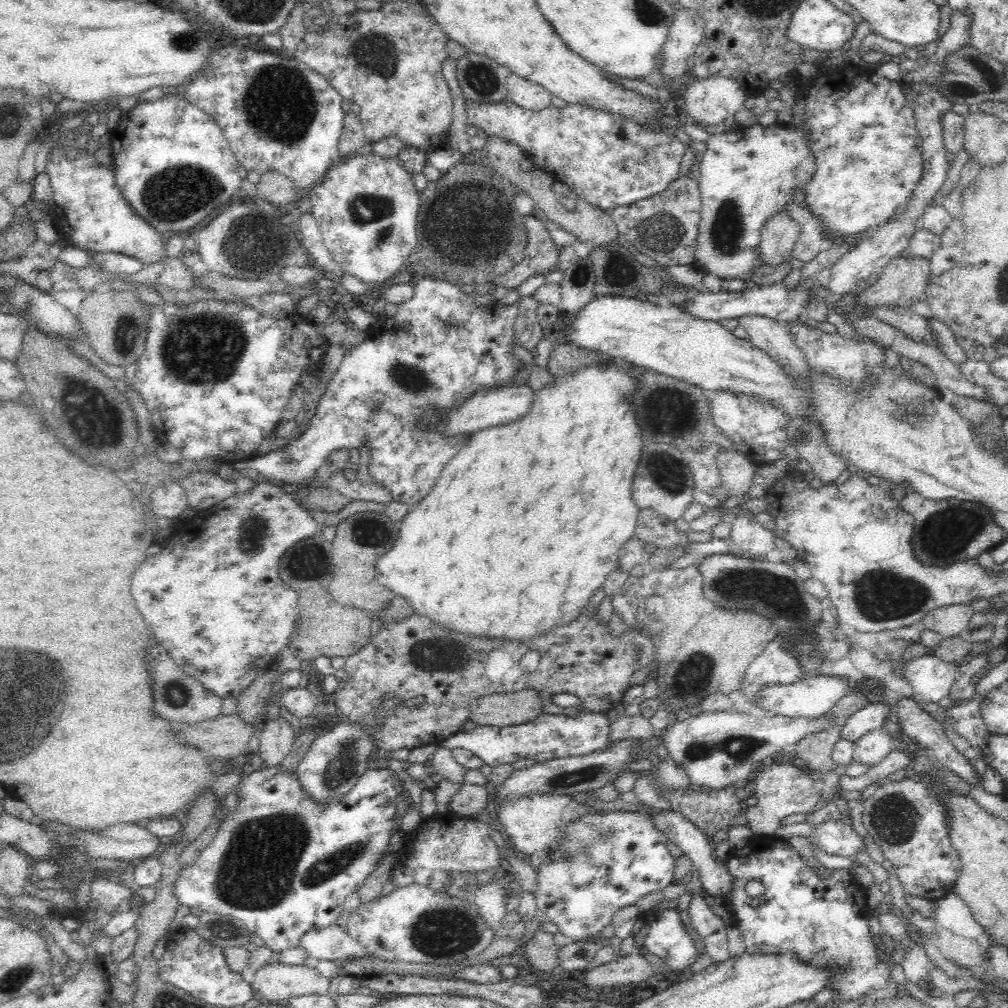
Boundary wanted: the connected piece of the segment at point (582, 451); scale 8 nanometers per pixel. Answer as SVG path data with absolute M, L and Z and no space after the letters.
M594 364L576 370L572 376L555 377L552 384L534 391L532 410L520 420L504 426L488 427L470 436L462 452L456 454L442 469L433 488L420 502L409 508L398 528L398 540L375 562L375 575L379 584L393 596L402 597L412 606L416 615L427 616L430 622L447 628L456 634L468 634L474 638L507 640L508 642L528 642L534 636L552 632L574 622L589 605L592 596L602 588L606 578L616 571L618 551L630 538L635 537L638 506L632 501L630 488L634 478L634 468L640 458L640 434L630 412L629 396L635 389L635 380L625 370L613 364Z

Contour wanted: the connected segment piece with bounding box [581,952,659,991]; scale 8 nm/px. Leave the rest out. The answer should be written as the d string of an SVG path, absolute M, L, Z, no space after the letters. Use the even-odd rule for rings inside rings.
M633 952L628 957L619 958L609 964L596 966L592 970L584 970L583 988L597 991L607 986L626 986L627 984L644 982L658 973L644 956Z

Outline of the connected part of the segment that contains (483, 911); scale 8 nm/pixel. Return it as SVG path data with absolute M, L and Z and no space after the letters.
M503 881L480 886L479 889L476 889L472 898L480 918L486 924L486 928L490 927L490 931L495 934L495 937L498 937L500 920L505 915L504 901Z

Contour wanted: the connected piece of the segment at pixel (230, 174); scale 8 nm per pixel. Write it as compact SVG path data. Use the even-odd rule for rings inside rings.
M172 91L160 100L136 105L124 112L117 125L109 129L109 135L115 187L134 214L163 236L174 232L188 234L190 228L198 226L241 192L243 180L238 175L239 164L219 124Z

